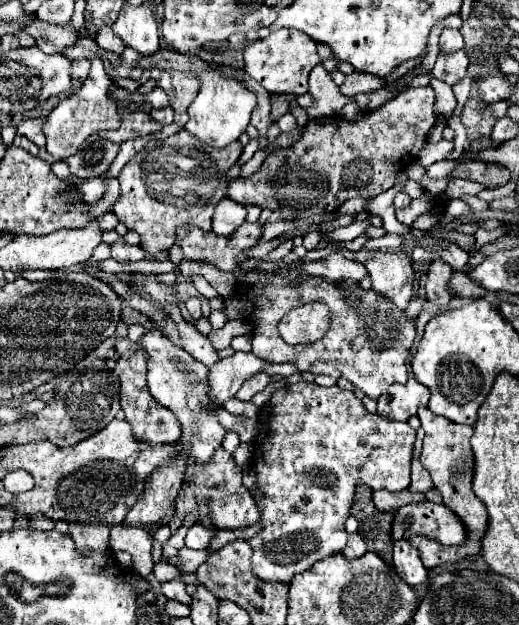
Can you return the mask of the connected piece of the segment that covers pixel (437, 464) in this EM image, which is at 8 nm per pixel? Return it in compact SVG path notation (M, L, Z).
M420 409L418 417L422 421L424 431L426 431L424 449L422 449L420 461L428 469L434 487L438 489L438 493L444 499L444 505L448 509L452 509L458 515L458 519L464 523L464 527L468 529L466 543L464 545L458 545L458 547L446 547L446 545L440 545L436 541L430 541L426 537L410 537L410 543L412 545L418 545L418 551L420 551L420 557L422 557L424 567L426 569L434 569L438 565L458 563L458 561L462 561L468 555L480 553L482 537L488 531L488 513L486 513L486 507L480 503L480 500L474 495L474 491L472 491L472 477L474 477L474 465L472 463L474 463L474 453L472 453L472 447L470 447L470 437L472 437L474 429L468 427L468 425L452 423L446 417L434 415L430 409Z

